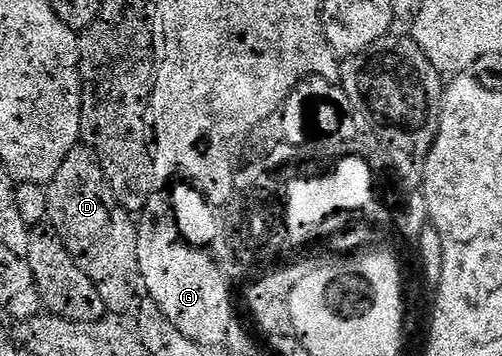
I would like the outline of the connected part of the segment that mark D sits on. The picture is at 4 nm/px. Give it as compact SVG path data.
M82 144L75 146L65 156L65 164L57 168L57 176L46 183L47 191L47 222L59 233L69 256L93 280L97 288L97 296L105 300L105 308L115 316L123 316L127 309L136 303L141 294L141 279L139 276L139 265L137 264L137 225L136 219L117 204L113 196L113 188L109 188L109 180L101 168L101 164L95 158L95 154L89 147Z

